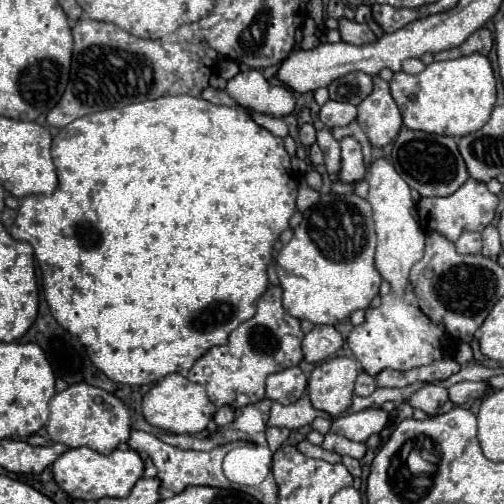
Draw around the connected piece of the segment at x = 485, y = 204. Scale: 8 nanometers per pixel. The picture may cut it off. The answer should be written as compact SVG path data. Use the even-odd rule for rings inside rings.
M467 179L467 183L457 189L453 195L449 197L423 197L417 203L417 209L423 215L423 225L431 231L439 231L441 235L445 235L449 241L457 241L459 235L463 235L465 231L483 231L495 217L495 209L497 209L497 195L487 191L485 183L479 183L475 179Z

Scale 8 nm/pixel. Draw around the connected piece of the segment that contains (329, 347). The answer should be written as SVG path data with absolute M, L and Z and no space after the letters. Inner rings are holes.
M315 325L303 339L303 355L309 363L319 363L339 351L343 345L341 333L331 325Z

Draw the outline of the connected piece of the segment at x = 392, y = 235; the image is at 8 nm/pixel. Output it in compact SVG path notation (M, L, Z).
M383 157L373 161L369 167L367 183L369 183L367 201L373 207L373 221L375 221L375 233L377 233L375 265L377 265L377 271L381 273L381 277L391 283L393 291L397 295L403 295L413 263L423 257L425 231L421 229L419 221L415 219L417 209L411 199L411 189L401 179L401 175L395 171L393 163L389 163Z

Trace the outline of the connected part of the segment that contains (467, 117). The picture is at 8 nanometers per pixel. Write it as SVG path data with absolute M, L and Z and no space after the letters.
M473 53L451 61L433 61L419 75L395 73L391 79L391 95L401 111L405 113L407 129L421 129L423 133L463 137L471 131L479 131L491 117L497 101L497 81L491 63L485 55Z

